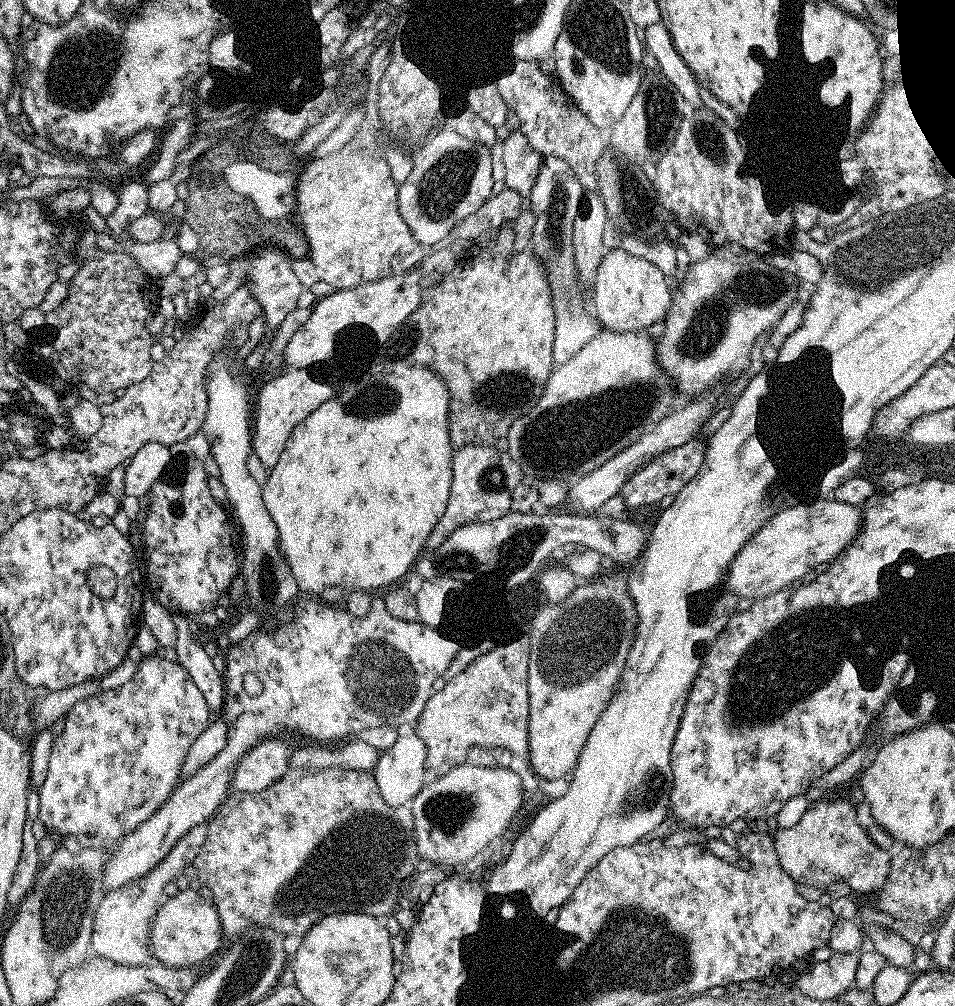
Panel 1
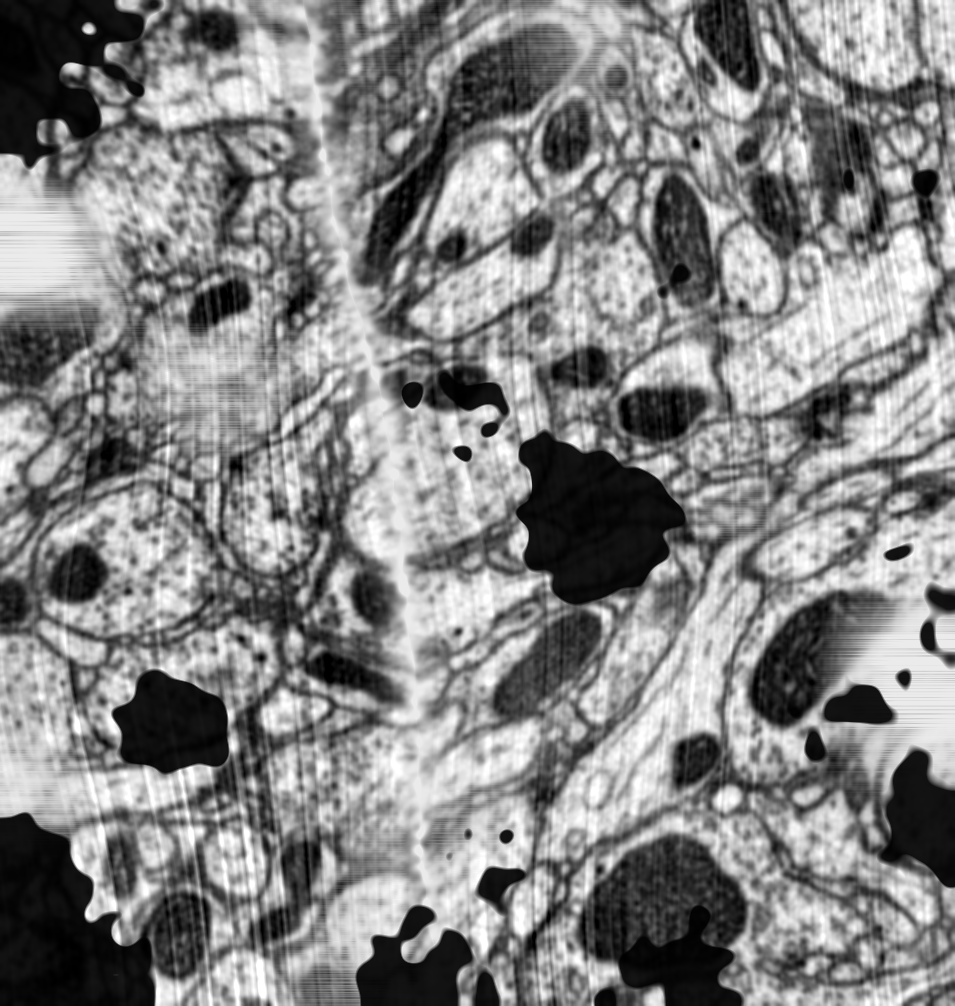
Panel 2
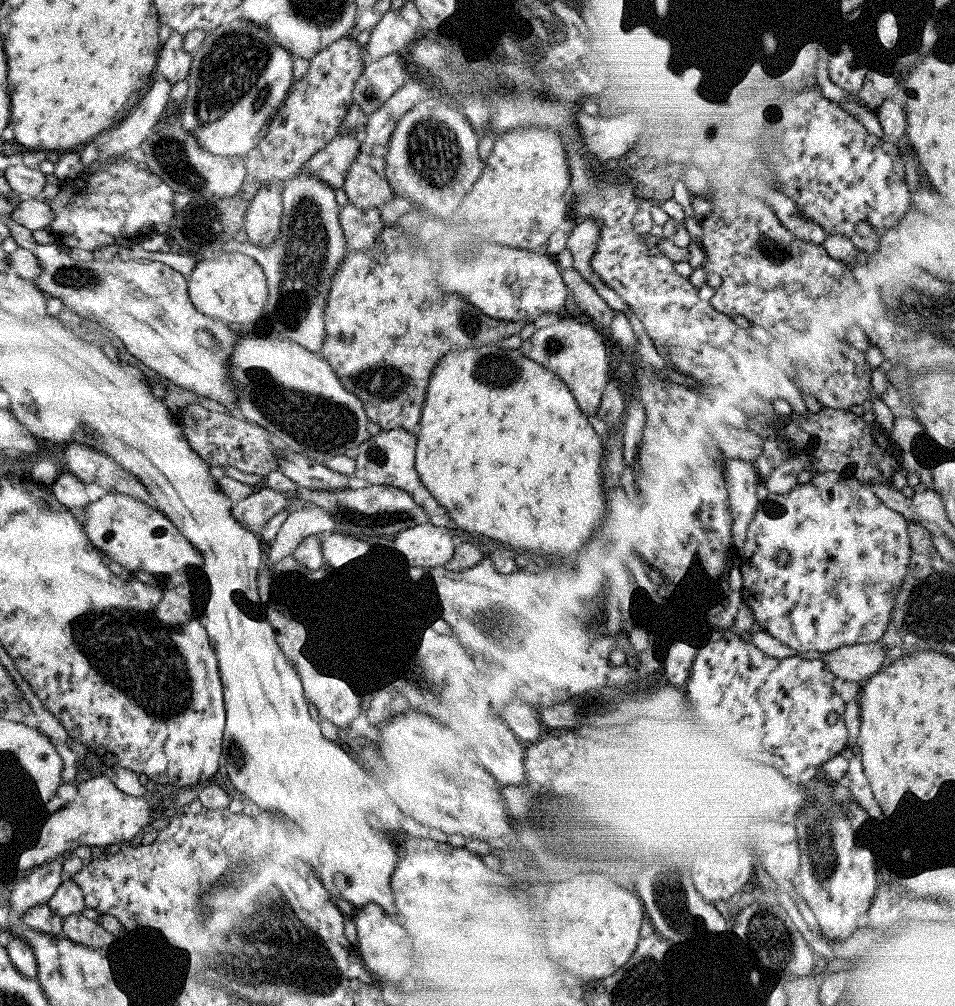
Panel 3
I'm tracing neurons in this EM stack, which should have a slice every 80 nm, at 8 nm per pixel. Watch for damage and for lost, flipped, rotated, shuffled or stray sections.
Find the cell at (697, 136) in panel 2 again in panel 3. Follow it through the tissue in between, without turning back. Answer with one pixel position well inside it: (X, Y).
(263, 221)

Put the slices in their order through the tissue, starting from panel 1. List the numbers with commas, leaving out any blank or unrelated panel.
1, 3, 2

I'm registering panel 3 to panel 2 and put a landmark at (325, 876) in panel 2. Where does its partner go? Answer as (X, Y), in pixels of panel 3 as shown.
(641, 878)

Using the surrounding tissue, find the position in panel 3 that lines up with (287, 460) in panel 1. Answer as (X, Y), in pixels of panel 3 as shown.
(568, 410)

